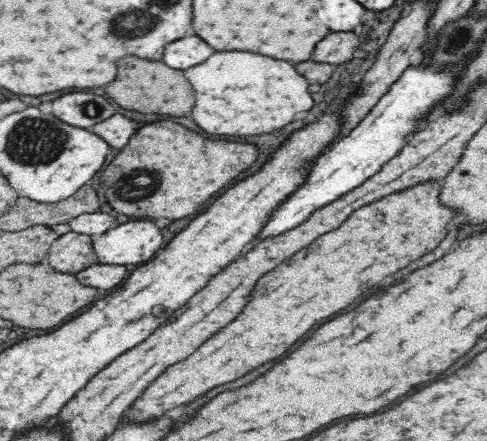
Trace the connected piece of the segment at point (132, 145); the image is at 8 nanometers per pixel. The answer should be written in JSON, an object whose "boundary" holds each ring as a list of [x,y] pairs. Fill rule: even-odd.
{"boundary":[[[161,121],[137,131],[125,151],[113,161],[113,169],[111,163],[103,169],[100,181],[107,187],[103,191],[115,211],[133,217],[165,217],[177,221],[195,213],[257,159],[255,145],[207,141],[177,123]]]}

